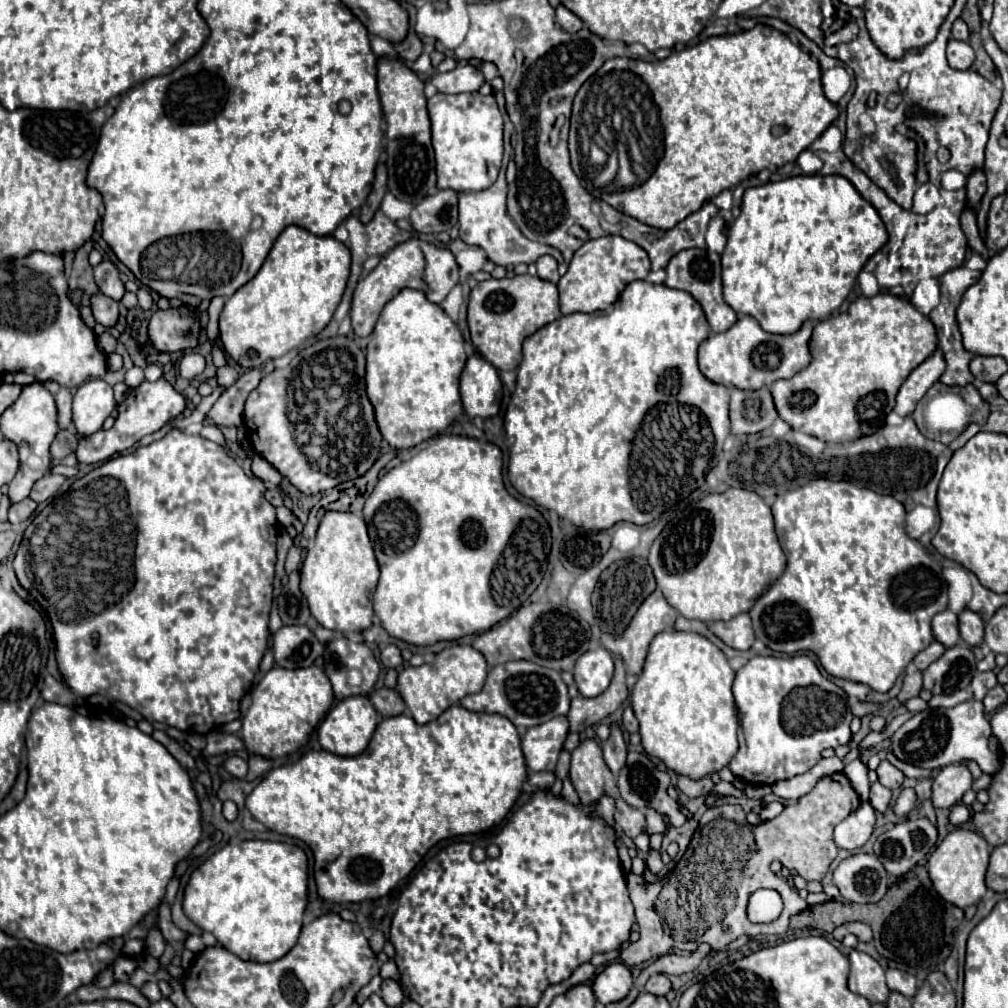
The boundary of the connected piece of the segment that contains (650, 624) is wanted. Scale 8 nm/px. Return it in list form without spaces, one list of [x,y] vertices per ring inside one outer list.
[[[656,589],[650,597],[646,597],[646,603],[642,603],[642,607],[638,609],[638,615],[634,615],[634,619],[630,621],[630,627],[628,627],[618,639],[614,639],[612,635],[606,635],[606,633],[604,633],[600,641],[602,641],[602,645],[604,645],[610,653],[618,653],[618,655],[624,659],[624,663],[626,663],[628,675],[636,677],[636,675],[642,673],[642,667],[644,667],[644,661],[646,661],[646,655],[648,655],[648,645],[650,645],[650,641],[652,641],[658,633],[668,631],[668,629],[674,629],[676,617],[678,617],[678,611],[676,611],[674,607],[670,607],[668,601],[664,599],[662,591]]]

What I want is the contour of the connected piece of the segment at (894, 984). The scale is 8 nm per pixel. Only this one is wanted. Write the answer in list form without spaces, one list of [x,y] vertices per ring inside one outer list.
[[[888,969],[886,971],[886,981],[888,981],[888,987],[892,991],[898,991],[906,997],[914,997],[916,991],[918,991],[918,985],[916,985],[916,977],[906,973],[906,971],[898,971],[898,969]]]

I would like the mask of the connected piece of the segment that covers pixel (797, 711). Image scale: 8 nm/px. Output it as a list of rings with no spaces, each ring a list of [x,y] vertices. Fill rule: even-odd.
[[[806,655],[796,657],[752,657],[742,669],[736,671],[732,693],[740,717],[740,734],[744,744],[730,762],[732,773],[752,785],[774,785],[782,779],[792,779],[796,775],[812,769],[822,757],[820,753],[828,747],[836,749],[850,741],[850,721],[852,713],[846,705],[846,693],[826,679],[816,663]]]

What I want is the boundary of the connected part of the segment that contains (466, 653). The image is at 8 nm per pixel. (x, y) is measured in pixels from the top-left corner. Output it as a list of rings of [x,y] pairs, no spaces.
[[[456,645],[438,653],[432,663],[400,671],[394,691],[404,699],[414,721],[424,725],[438,719],[448,707],[458,705],[462,697],[478,693],[482,689],[486,675],[488,675],[488,665],[486,659],[482,659],[482,653],[474,651],[470,645]]]

